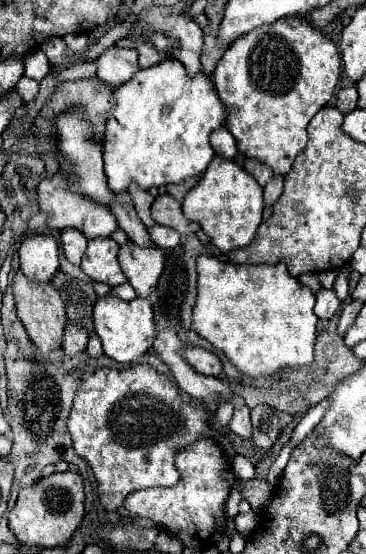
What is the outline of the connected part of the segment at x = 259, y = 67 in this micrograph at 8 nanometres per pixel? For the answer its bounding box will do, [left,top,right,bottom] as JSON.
[213,17,341,175]

